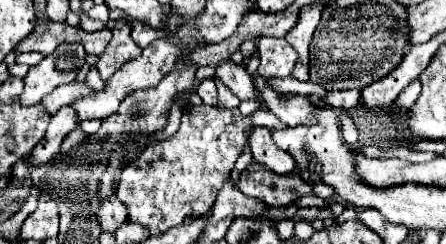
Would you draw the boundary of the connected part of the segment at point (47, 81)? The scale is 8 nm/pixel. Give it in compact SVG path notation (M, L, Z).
M60 43L54 53L28 69L28 75L24 77L26 87L20 95L20 101L24 105L40 103L58 85L74 81L78 71L86 63L86 55L88 53L82 43Z

